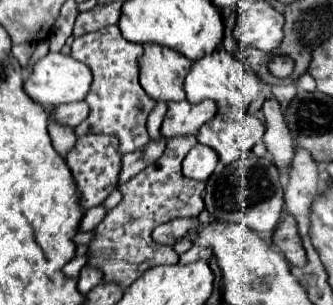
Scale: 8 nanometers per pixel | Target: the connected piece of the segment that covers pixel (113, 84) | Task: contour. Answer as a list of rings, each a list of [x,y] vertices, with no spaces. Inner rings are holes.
[[[117,24],[101,27],[99,31],[77,37],[71,45],[71,57],[85,63],[93,71],[93,83],[85,97],[89,105],[89,117],[75,127],[75,135],[105,133],[115,135],[123,149],[121,155],[143,149],[149,143],[147,117],[155,107],[155,101],[139,85],[139,57],[143,55],[141,45],[133,45],[123,39]]]

